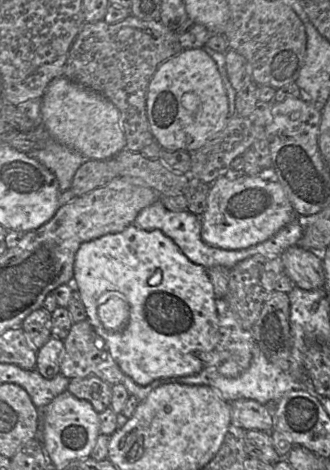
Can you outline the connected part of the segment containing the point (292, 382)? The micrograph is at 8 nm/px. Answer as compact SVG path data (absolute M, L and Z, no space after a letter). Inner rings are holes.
M254 339L250 366L243 374L236 378L223 376L214 367L204 367L201 372L195 375L156 379L146 386L140 386L129 376L124 374L121 383L126 387L129 395L136 396L139 401L144 400L153 389L160 385L168 383L181 383L187 385L210 386L216 389L221 397L227 402L233 402L239 399L248 399L255 400L263 405L269 401L278 401L284 394L291 390L297 390L307 386L306 384L300 383L290 374L284 372L282 369L268 361L259 347L254 343Z

